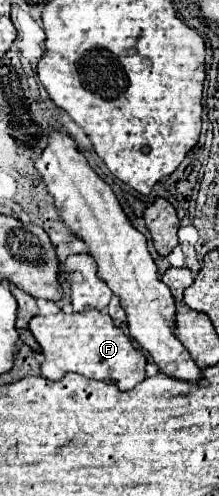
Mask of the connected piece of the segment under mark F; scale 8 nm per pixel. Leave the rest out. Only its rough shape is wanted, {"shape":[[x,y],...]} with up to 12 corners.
{"shape":[[107,313],[31,319],[51,381],[73,371],[127,391],[145,355]]}

